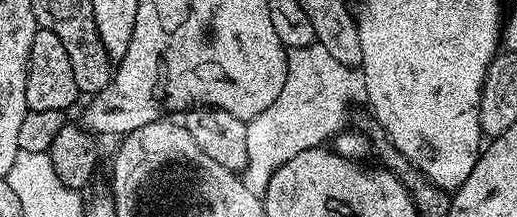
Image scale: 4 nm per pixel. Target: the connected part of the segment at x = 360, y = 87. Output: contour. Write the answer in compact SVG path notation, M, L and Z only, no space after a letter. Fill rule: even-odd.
M319 44L299 47L288 50L287 53L287 79L283 79L283 91L279 91L279 99L263 111L263 115L255 115L255 119L247 122L247 163L240 174L241 182L251 191L251 195L264 198L267 183L271 183L271 175L287 163L287 159L295 159L299 151L316 149L332 142L338 133L346 128L345 120L349 117L349 108L356 101L364 102L365 77L360 68L352 69L339 63L329 54L327 47Z

